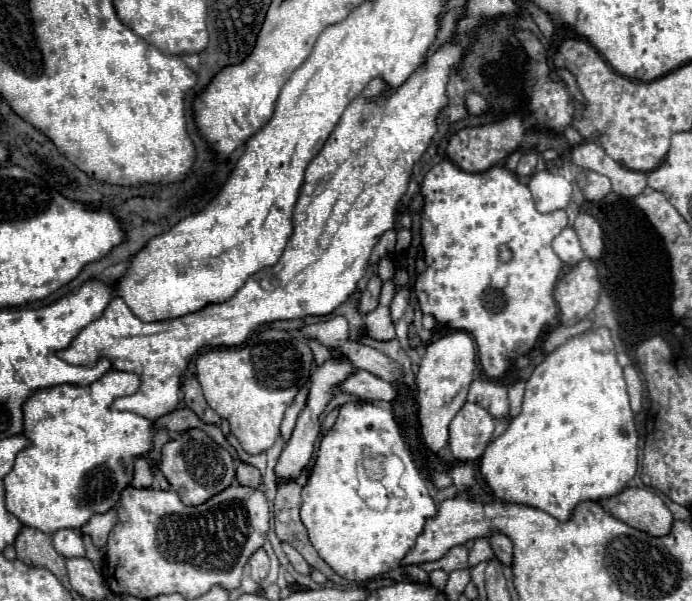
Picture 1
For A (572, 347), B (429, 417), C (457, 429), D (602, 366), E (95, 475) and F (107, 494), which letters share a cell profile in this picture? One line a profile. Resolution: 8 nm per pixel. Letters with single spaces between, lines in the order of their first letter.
A D
B
C
E F

